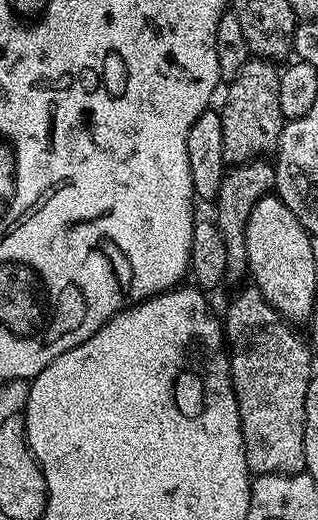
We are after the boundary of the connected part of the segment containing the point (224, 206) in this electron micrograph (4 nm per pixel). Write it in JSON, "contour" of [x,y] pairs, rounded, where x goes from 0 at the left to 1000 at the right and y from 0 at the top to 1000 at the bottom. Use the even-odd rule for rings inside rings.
{"contour":[[[836,304],[789,306],[780,313],[745,313],[717,319],[701,333],[695,363],[670,385],[676,413],[670,427],[695,444],[708,463],[717,546],[739,544],[752,535],[780,527],[777,481],[770,479],[770,440],[783,425],[783,410],[796,410],[796,394],[821,387],[827,375],[855,373],[865,365],[865,315]]]}

